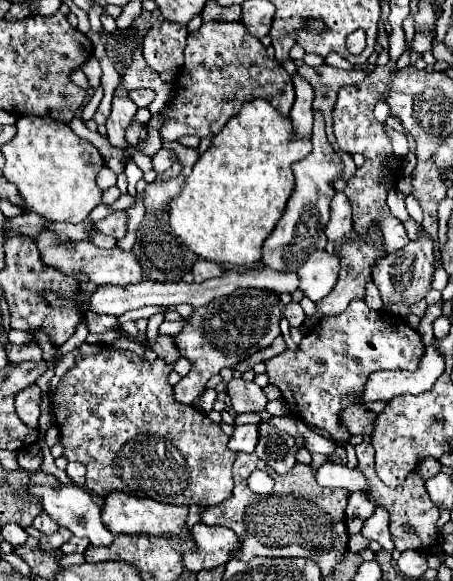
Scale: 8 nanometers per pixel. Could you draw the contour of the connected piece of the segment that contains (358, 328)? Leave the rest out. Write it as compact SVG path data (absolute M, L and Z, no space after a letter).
M352 301L344 313L324 317L312 327L300 341L298 351L286 349L282 355L264 363L270 383L282 391L284 401L296 417L308 425L326 429L336 443L346 443L350 435L340 425L338 413L344 407L354 405L354 401L344 401L344 397L360 393L372 371L415 371L424 349L420 335L410 329L402 317L374 311L364 301Z

